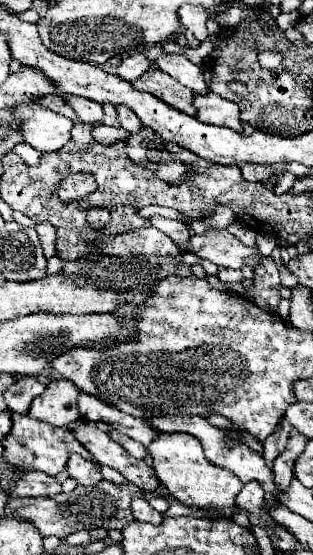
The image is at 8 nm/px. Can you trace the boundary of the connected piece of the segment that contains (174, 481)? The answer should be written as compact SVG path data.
M158 433L148 447L154 459L158 481L166 485L172 497L190 507L210 509L210 512L218 513L220 517L231 518L238 511L234 505L235 497L242 491L244 483L234 473L212 465L204 457L198 439L186 433Z

